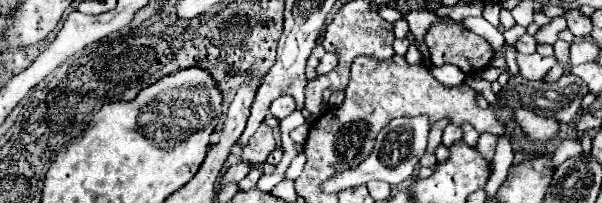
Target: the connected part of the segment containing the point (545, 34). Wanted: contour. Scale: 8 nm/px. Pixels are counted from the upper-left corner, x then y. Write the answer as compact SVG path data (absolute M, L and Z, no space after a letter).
M554 18L548 26L542 26L542 28L534 34L534 38L536 38L538 44L554 44L554 42L558 40L558 32L564 30L564 28L566 28L564 18Z

